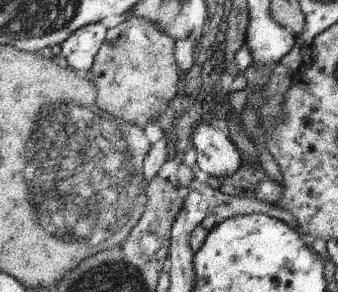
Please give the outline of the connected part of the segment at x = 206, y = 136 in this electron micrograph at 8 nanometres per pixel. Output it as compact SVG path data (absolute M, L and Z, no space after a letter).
M206 116L198 125L194 125L191 137L197 152L197 165L209 176L224 179L236 173L243 163L243 156L236 145L232 143L229 134L224 134L214 124L211 125Z

